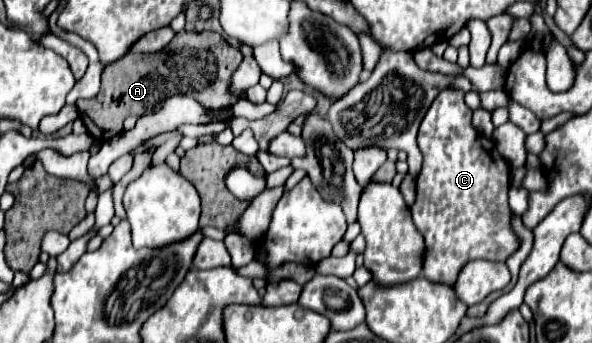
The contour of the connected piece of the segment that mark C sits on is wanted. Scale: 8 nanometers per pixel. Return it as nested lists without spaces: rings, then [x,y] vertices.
[[[445,89],[429,107],[421,127],[417,145],[423,153],[423,167],[417,177],[417,195],[411,205],[411,217],[419,233],[425,237],[427,259],[423,265],[423,277],[433,283],[455,285],[457,273],[475,259],[485,261],[501,261],[505,263],[521,245],[521,239],[511,227],[513,211],[509,207],[509,165],[497,153],[493,139],[483,137],[471,123],[473,111],[463,101],[461,91]]]

